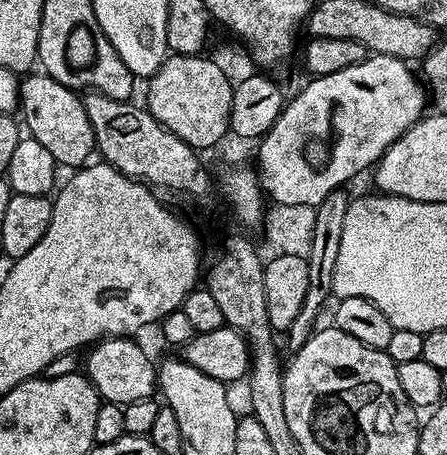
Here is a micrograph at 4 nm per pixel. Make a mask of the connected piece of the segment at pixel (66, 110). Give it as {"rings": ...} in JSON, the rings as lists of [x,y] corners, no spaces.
{"rings":[[[32,72],[25,78],[28,79],[20,82],[18,110],[24,113],[23,125],[26,130],[28,125],[27,133],[50,151],[57,167],[83,167],[96,150],[96,133],[90,124],[90,116],[86,116],[83,97],[43,72]]]}

